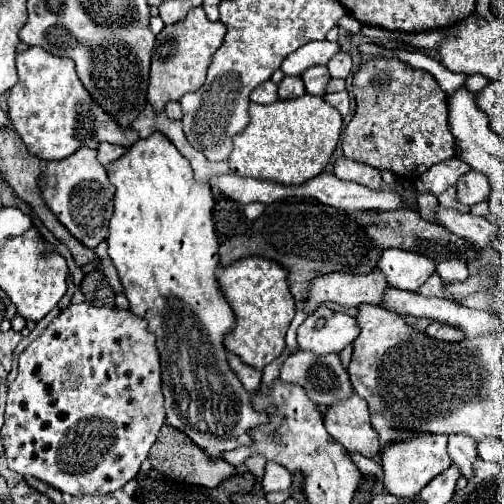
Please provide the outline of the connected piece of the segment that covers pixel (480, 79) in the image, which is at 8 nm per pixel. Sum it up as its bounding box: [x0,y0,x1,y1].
[463,74,489,94]

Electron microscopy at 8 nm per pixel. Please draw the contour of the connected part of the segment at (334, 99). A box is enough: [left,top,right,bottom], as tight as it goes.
[325,90,349,116]

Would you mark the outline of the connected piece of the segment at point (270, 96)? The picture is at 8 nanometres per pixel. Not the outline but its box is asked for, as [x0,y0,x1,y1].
[251,80,277,104]

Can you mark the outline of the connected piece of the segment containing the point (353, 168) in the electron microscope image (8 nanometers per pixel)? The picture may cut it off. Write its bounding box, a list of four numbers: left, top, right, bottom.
[333,156,383,188]

